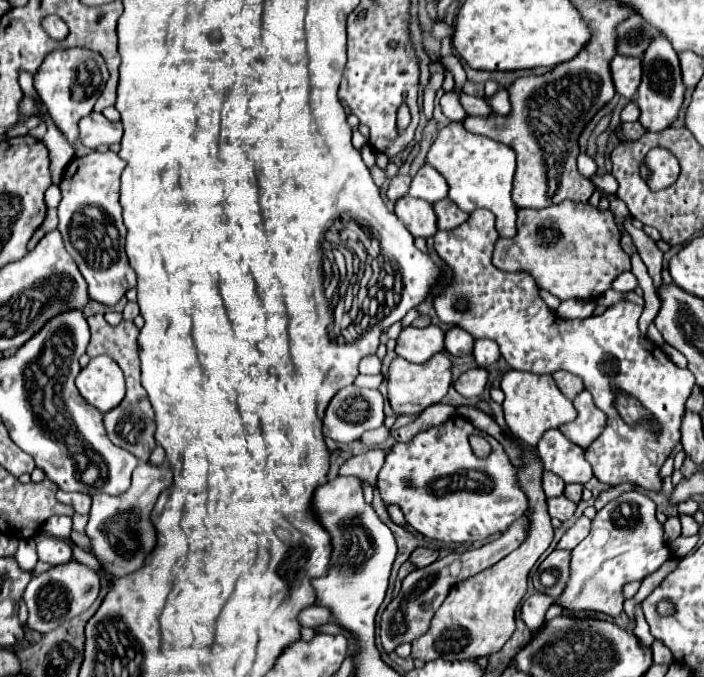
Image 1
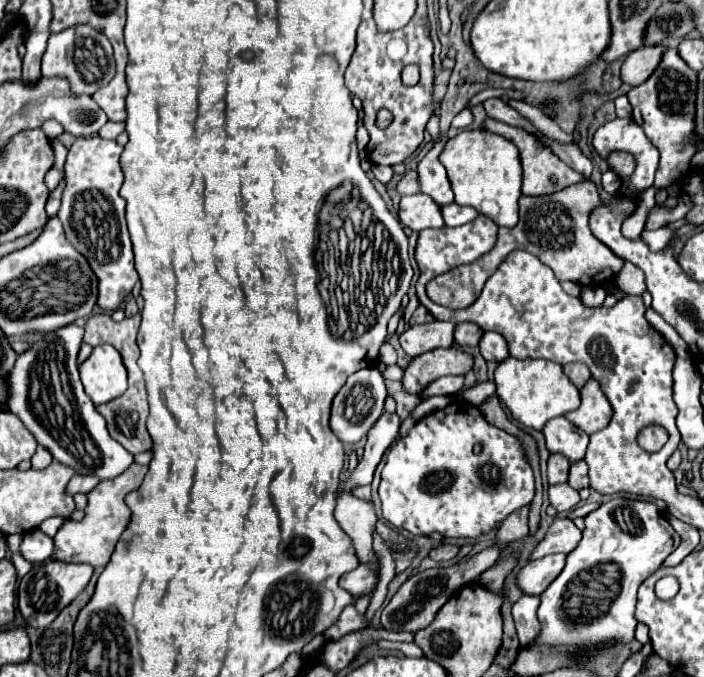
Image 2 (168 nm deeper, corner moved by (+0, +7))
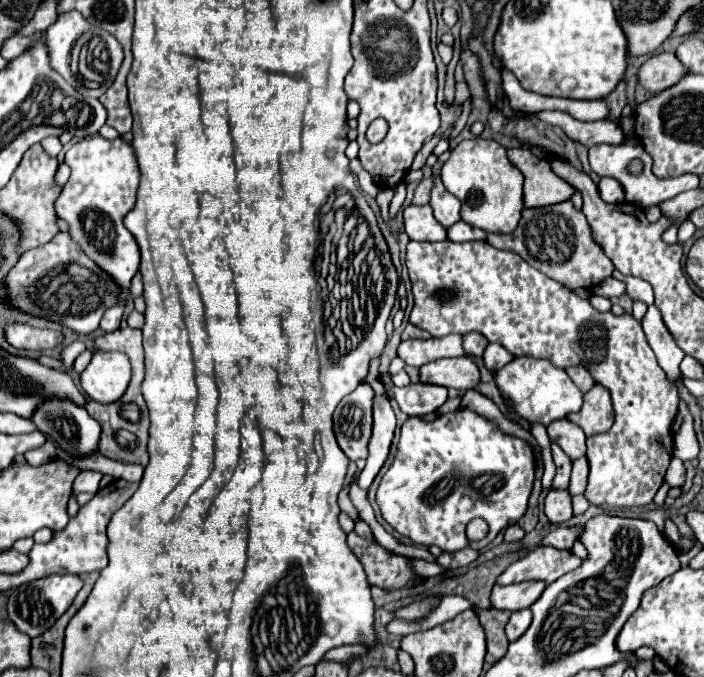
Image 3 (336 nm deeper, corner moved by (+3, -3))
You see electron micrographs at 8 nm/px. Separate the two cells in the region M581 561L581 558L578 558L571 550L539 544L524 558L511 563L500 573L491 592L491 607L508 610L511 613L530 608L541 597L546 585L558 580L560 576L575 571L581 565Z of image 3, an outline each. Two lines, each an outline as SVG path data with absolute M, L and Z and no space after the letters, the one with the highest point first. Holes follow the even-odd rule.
M539 544L524 558L520 558L504 569L497 578L496 584L506 585L539 580L549 585L560 576L575 571L581 565L581 561L581 558L571 550Z
M539 580L500 585L496 584L491 592L491 607L512 612L530 608L542 592L546 583Z

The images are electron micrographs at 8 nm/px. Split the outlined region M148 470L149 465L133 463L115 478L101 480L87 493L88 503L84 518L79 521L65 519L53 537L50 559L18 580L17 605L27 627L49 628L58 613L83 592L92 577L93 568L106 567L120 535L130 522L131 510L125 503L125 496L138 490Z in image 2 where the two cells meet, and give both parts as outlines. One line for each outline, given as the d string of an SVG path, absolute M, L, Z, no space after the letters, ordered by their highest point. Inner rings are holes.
M133 463L115 478L98 482L95 488L87 493L88 503L84 518L79 521L65 519L53 537L51 561L83 563L93 568L97 566L106 567L120 535L125 530L127 523L130 522L131 510L125 503L125 496L133 490L138 490L148 470L149 465Z
M44 561L40 568L30 570L17 583L16 597L18 610L27 627L46 629L50 627L58 613L68 606L90 581L93 567L83 563Z

